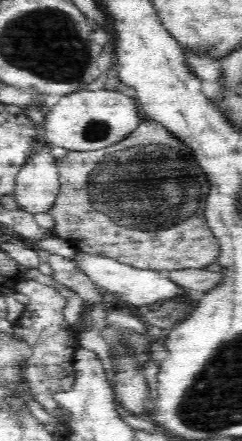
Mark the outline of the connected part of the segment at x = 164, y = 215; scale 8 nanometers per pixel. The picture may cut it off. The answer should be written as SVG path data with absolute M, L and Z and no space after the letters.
M142 117L138 127L126 139L122 139L110 147L98 149L98 151L68 151L61 160L57 161L56 165L60 176L60 187L54 205L51 205L47 211L48 215L54 217L54 227L51 229L51 233L68 241L74 249L108 256L118 260L123 265L132 266L136 269L154 270L163 274L168 271L184 269L205 269L209 265L217 264L216 259L220 253L220 244L211 231L210 225L207 224L206 216L202 211L205 205L204 197L209 192L209 183L205 179L203 171L191 157L190 148L183 145L181 139L172 137L171 133L157 121Z

